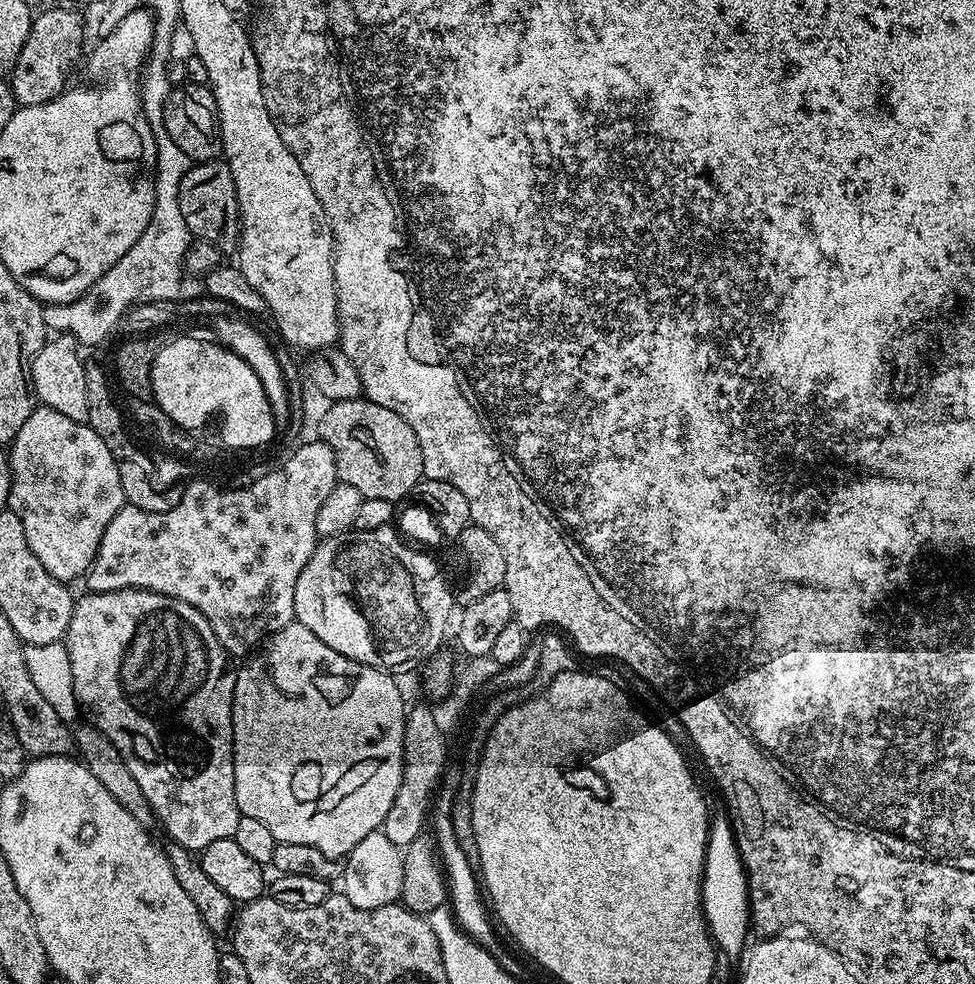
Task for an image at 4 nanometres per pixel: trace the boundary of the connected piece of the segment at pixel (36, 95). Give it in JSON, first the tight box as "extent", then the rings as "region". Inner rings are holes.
{"extent":[10,7,80,108],"region":[[[68,7],[48,8],[45,12],[37,11],[32,22],[30,34],[26,38],[26,46],[22,46],[22,54],[18,54],[16,65],[13,66],[10,73],[12,93],[17,105],[29,108],[58,98],[69,83],[69,81],[67,82],[68,66],[71,64],[72,59],[77,59],[78,45],[80,45],[80,19],[75,10]]]}

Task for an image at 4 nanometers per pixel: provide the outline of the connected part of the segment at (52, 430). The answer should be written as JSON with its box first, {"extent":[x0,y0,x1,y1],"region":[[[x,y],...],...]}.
{"extent":[6,406,126,582],"region":[[[43,406],[33,407],[30,418],[22,422],[22,430],[18,430],[6,455],[11,476],[7,507],[18,514],[30,550],[34,550],[38,562],[42,562],[56,580],[73,582],[79,576],[81,579],[92,565],[102,534],[106,534],[106,526],[110,526],[110,518],[114,518],[126,503],[116,456],[110,454],[106,442],[94,434],[90,425],[74,422],[74,418],[66,418],[66,414]]]}

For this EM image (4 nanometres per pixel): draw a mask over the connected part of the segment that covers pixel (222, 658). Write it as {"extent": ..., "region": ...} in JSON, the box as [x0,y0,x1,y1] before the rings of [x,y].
{"extent":[66,588,240,854],"region":[[[123,588],[113,592],[88,592],[84,597],[77,599],[72,606],[66,647],[70,658],[70,674],[74,678],[74,694],[77,705],[88,711],[87,719],[95,724],[110,742],[122,754],[126,766],[130,766],[130,774],[134,774],[135,781],[146,794],[148,804],[157,821],[168,831],[168,840],[174,844],[181,844],[193,854],[204,851],[210,842],[231,840],[238,830],[240,811],[234,798],[234,730],[232,729],[232,695],[236,685],[233,673],[228,673],[230,657],[218,642],[214,630],[210,630],[210,622],[194,606],[182,602],[173,596],[163,596],[145,588]]]}

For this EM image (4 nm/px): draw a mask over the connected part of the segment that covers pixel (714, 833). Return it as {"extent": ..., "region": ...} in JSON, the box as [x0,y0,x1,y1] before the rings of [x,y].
{"extent":[701,807,750,959],"region":[[[716,807],[709,813],[709,822],[708,822],[708,836],[707,836],[707,846],[706,846],[706,858],[704,859],[704,872],[703,872],[703,882],[701,884],[701,904],[704,910],[704,919],[706,920],[709,928],[709,936],[712,938],[715,947],[724,955],[724,953],[732,958],[736,957],[736,959],[743,953],[748,938],[746,938],[748,932],[750,933],[750,914],[749,914],[749,906],[748,906],[748,884],[747,884],[747,876],[744,873],[744,864],[741,862],[740,851],[737,849],[736,837],[732,832],[732,823],[729,818],[727,811],[720,807],[716,809]]]}

